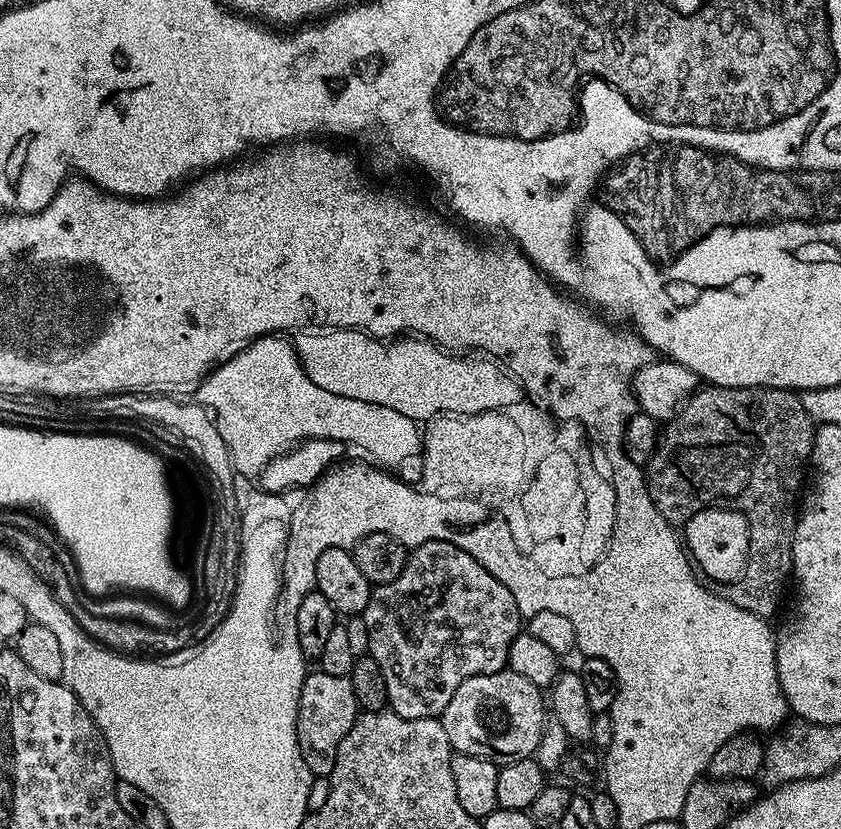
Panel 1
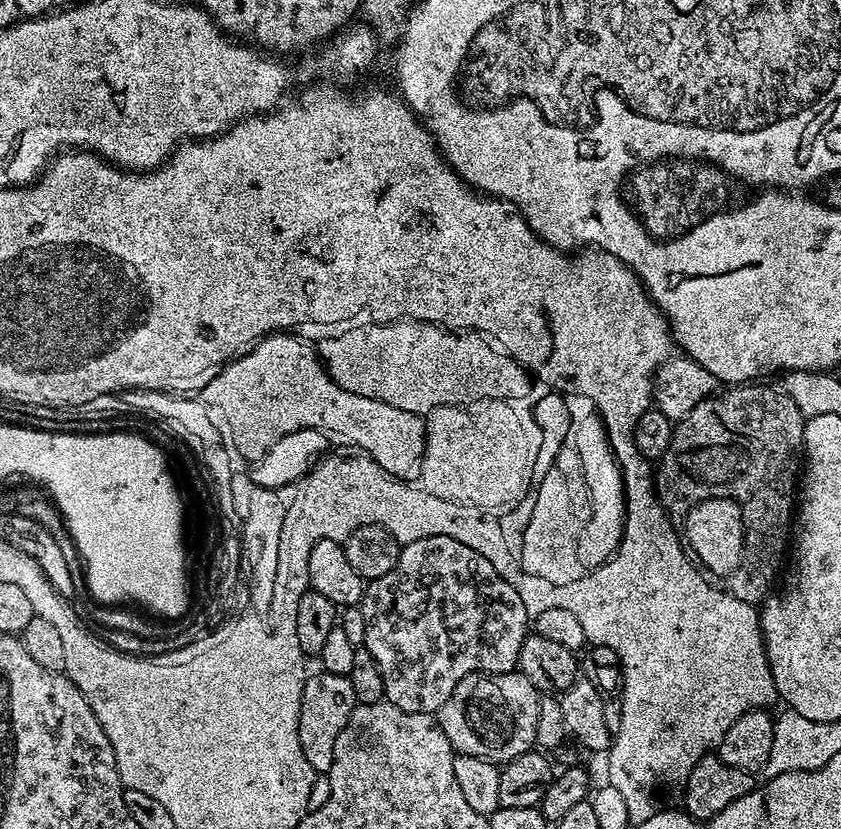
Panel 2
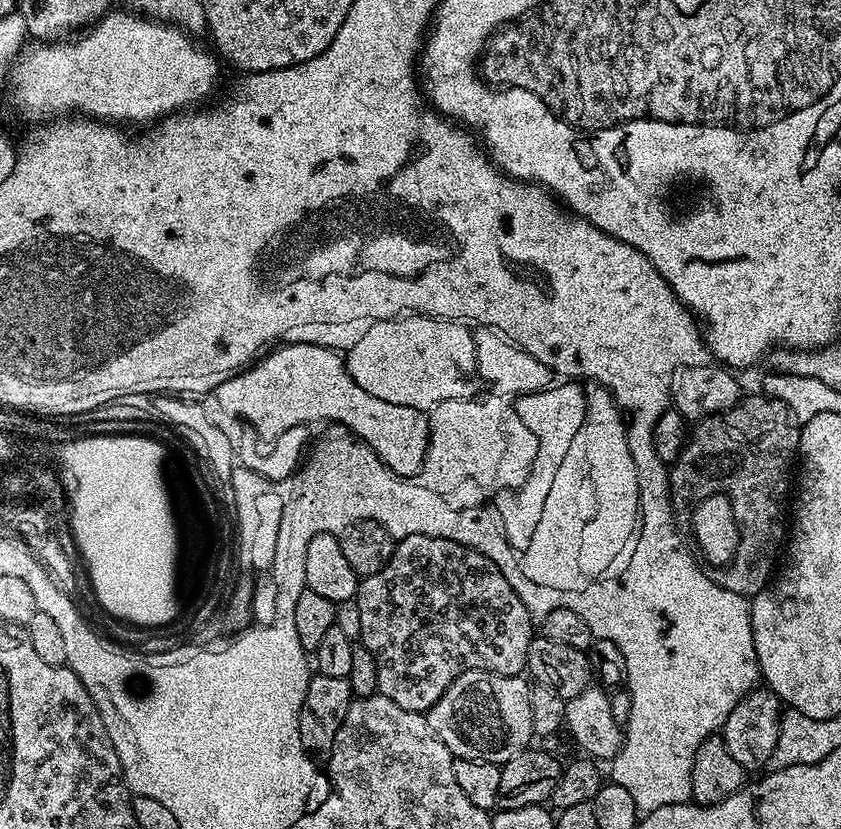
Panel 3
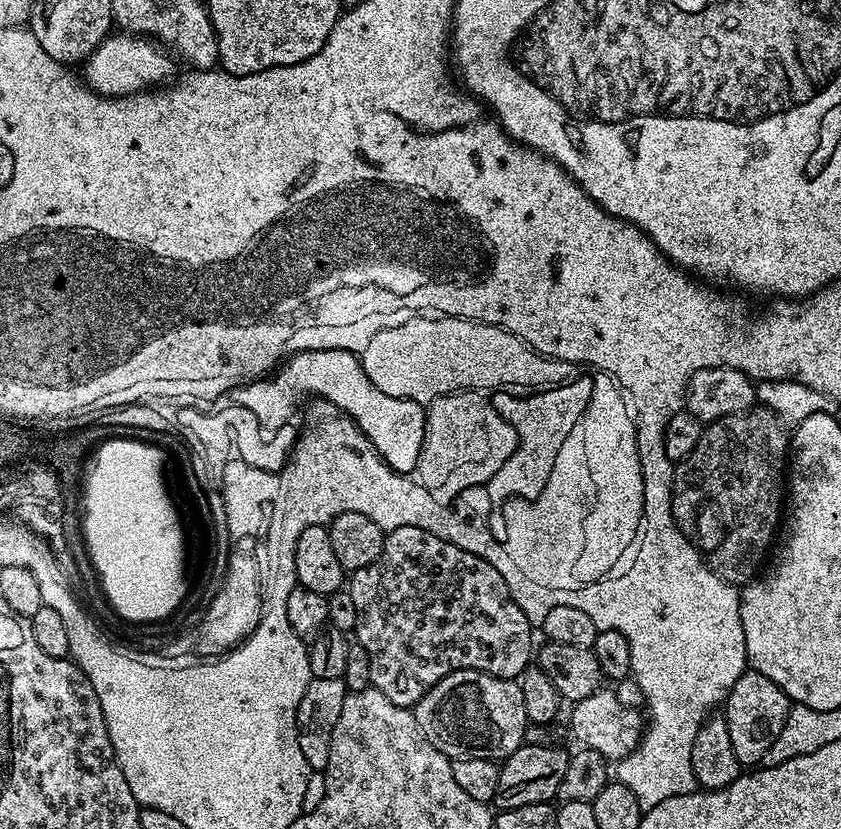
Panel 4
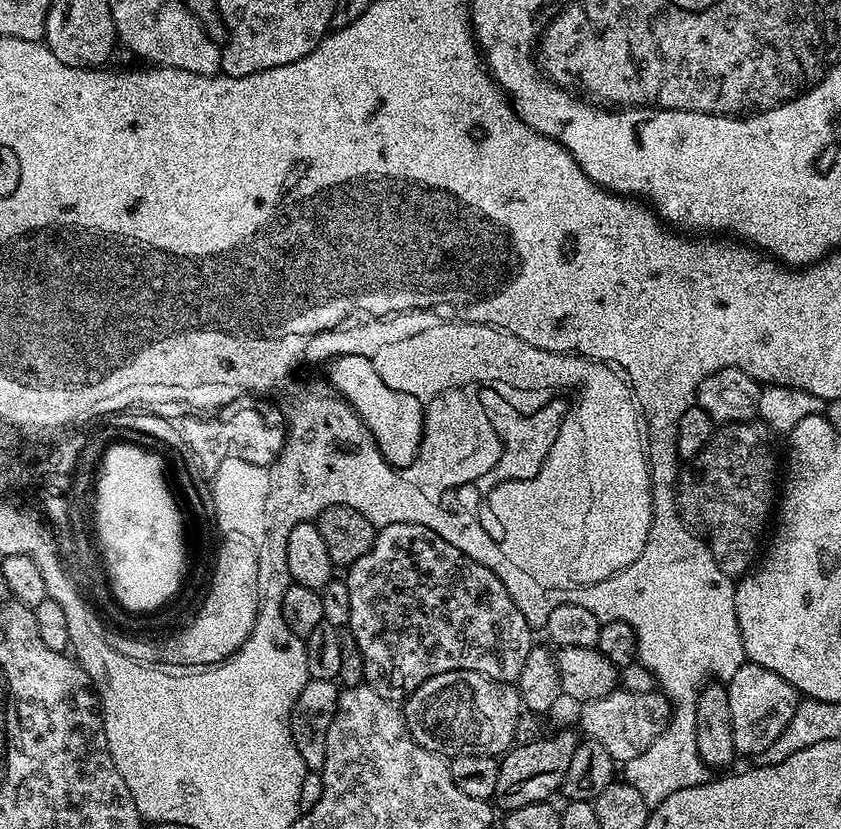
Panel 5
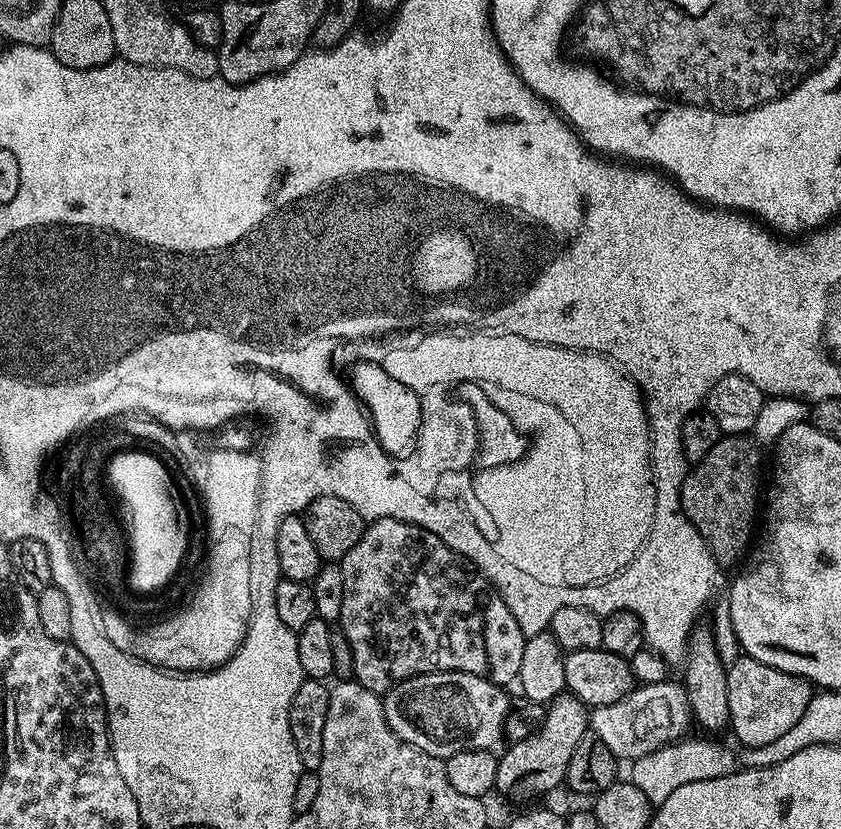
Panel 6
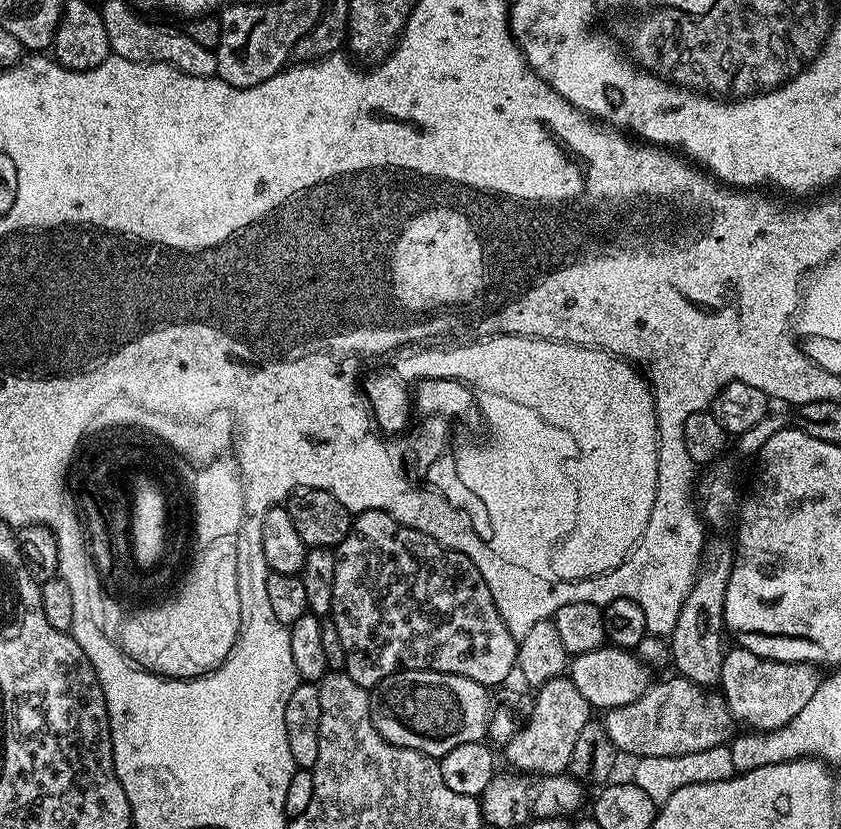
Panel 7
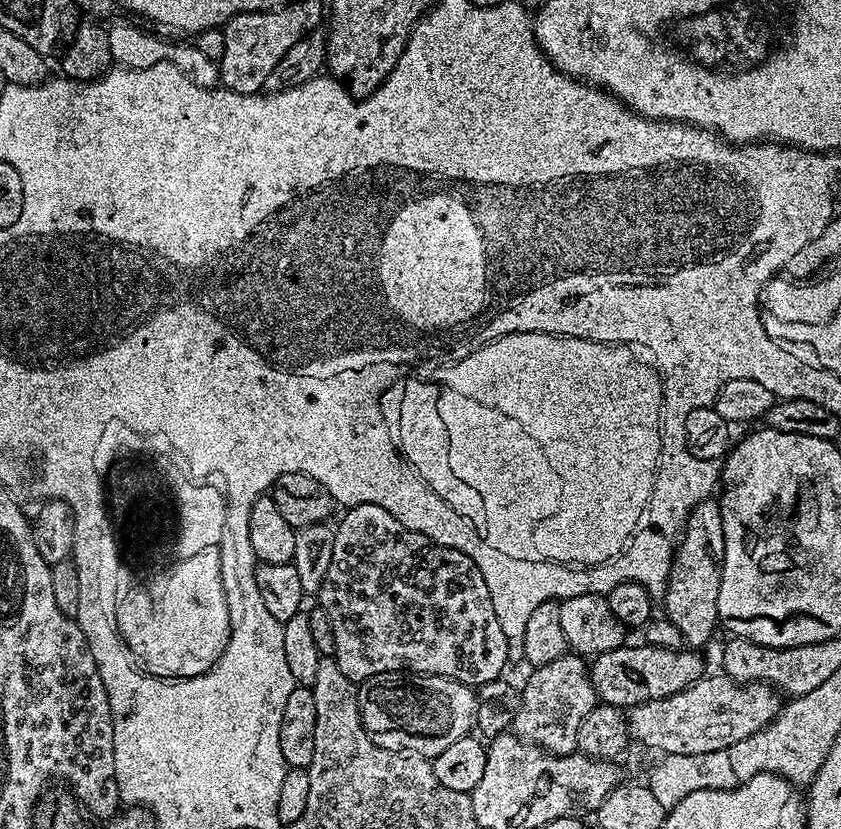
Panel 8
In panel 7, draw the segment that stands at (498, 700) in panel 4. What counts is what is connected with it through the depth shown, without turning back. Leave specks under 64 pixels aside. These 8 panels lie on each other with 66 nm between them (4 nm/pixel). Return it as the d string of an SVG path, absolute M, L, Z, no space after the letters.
M397 670L371 689L372 721L384 740L439 758L454 746L485 739L490 711L488 692L485 685L458 674Z

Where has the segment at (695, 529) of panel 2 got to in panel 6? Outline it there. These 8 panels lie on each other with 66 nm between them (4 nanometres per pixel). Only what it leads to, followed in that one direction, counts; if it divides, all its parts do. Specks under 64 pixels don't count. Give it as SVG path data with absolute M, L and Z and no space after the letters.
M721 435L714 450L710 450L710 454L689 471L680 491L684 513L700 531L708 544L708 551L721 565L734 563L740 555L741 559L749 547L752 515L758 512L756 495L760 492L760 452L761 449L747 435Z

